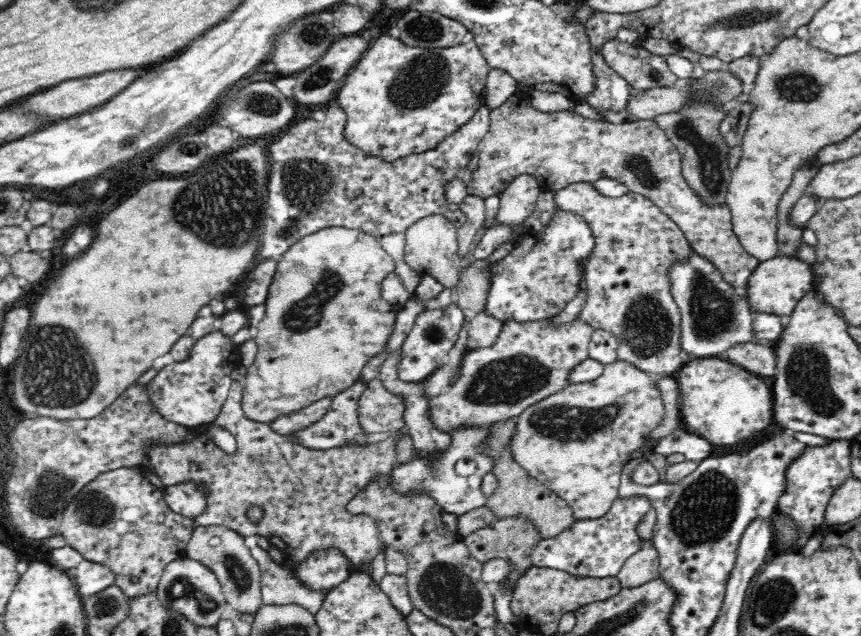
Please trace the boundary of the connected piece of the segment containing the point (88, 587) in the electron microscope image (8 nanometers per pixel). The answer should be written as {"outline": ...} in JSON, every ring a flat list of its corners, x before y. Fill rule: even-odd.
{"outline":[[84,559,76,568,69,570,68,575,75,582,81,597,96,596,115,584,115,574,110,567,97,562]]}

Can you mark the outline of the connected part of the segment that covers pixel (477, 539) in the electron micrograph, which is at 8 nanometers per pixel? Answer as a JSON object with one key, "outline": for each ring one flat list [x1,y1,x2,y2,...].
{"outline":[[504,518,504,520,497,520,494,524,482,528,482,530,476,530,476,532,470,533,462,539,468,547,471,557,478,560,478,562,484,563,486,560,492,560,492,558,509,560,517,568,517,571,507,576,508,578,505,580,510,581,512,585,516,585,521,575,532,567,532,563,528,562,530,548,543,538,540,537,540,533,536,531,536,528,528,520]]}

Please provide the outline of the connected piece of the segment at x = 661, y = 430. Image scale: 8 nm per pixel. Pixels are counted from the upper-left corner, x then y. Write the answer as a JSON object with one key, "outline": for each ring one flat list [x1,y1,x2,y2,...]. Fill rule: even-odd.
{"outline":[[672,374,655,376,654,385,660,391,666,409,665,419,651,434,651,438,657,441,663,436,670,434,674,429,680,428,679,419,681,418,681,411,679,410,678,404,679,384]]}

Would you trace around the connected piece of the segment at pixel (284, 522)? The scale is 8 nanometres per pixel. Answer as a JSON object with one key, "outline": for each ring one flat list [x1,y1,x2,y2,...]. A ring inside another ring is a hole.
{"outline":[[238,381,231,382,228,398,224,401,220,414,213,420,213,423,231,432,238,444,238,452,234,456,225,454,212,439,204,433,203,427,193,427,196,430,195,439,189,443,182,443,180,446,150,446,146,457,149,466,162,483,168,486,180,484,195,484,197,490,201,490,206,497,206,506,203,514,195,520,196,526,217,525,224,526,229,530,244,536,244,543,250,549,252,557,258,563,260,570,261,598,263,604,291,604,303,606,315,615,325,600,325,594,313,592,304,588,302,583,296,579,296,575,283,563,277,563,268,552,256,546,256,537,268,539,272,546,287,556,289,562,302,562,308,554,320,548,339,548,354,566,354,570,360,564,372,562,372,558,384,548,376,522,366,514,354,515,347,509,347,504,356,497,373,480,388,473,394,468,397,457,397,442,404,436,410,436,409,430,396,430,382,440,364,445,351,445,329,450,312,450,299,446,290,441,290,437,272,431,268,423,254,422,242,410,240,397,244,386],[250,504,259,506,264,511,264,518,260,524,251,524,246,517,246,510]]}

